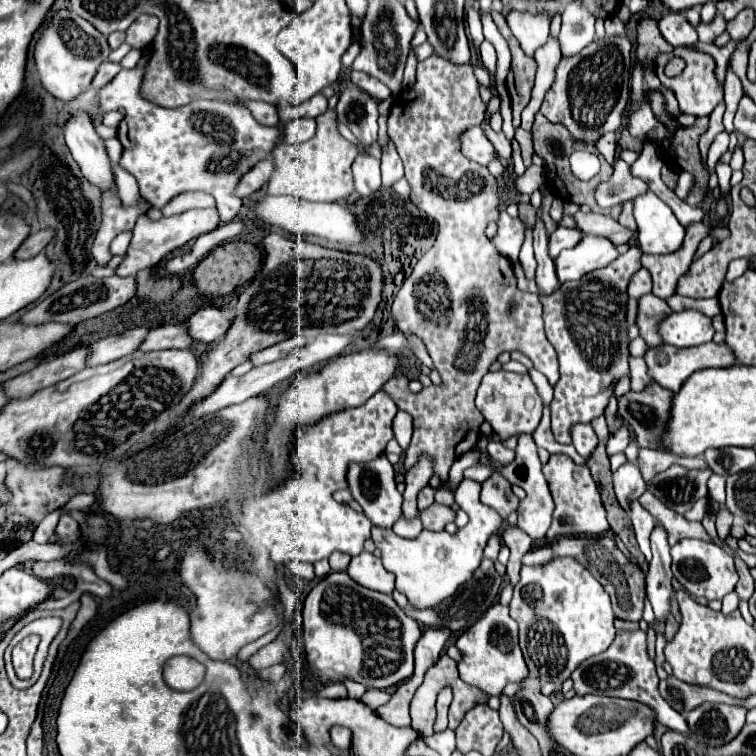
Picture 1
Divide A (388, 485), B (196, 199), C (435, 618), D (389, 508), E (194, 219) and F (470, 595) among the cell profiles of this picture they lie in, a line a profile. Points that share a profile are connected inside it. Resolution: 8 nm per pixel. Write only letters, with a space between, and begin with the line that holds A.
A D
B
C F
E

